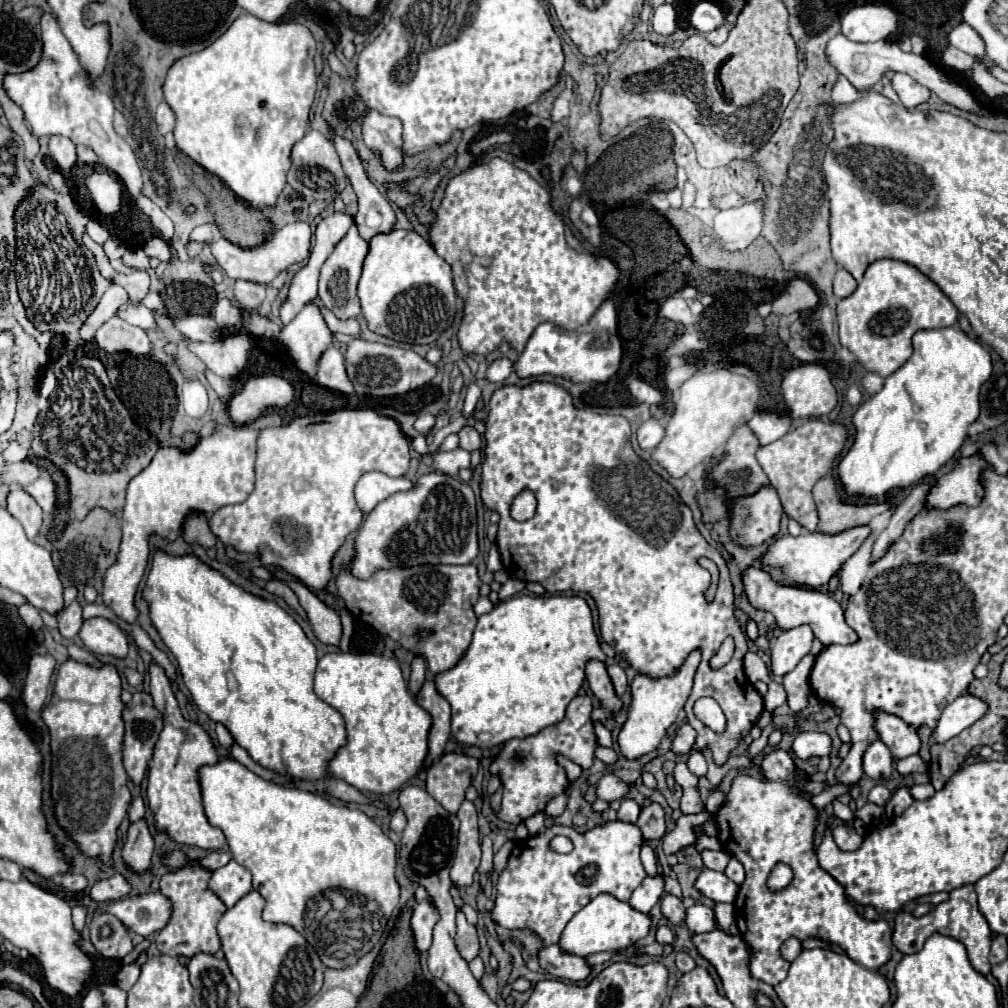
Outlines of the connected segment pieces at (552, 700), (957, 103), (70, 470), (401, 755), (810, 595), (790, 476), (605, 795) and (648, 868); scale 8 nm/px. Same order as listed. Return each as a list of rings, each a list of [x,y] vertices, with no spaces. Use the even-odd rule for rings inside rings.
[[[516,595],[502,601],[490,613],[478,617],[472,643],[460,663],[438,675],[436,689],[452,707],[452,735],[466,745],[490,749],[510,739],[522,739],[540,733],[544,727],[564,719],[568,703],[580,691],[588,661],[606,661],[592,623],[592,611],[578,595]]]
[[[836,35],[830,39],[828,47],[826,47],[826,57],[828,61],[858,89],[858,91],[868,91],[874,87],[874,83],[878,83],[878,79],[888,73],[888,71],[902,71],[902,73],[910,73],[918,83],[922,83],[924,87],[928,87],[932,93],[936,93],[944,103],[974,113],[974,115],[986,115],[984,107],[976,101],[973,92],[966,89],[964,85],[952,81],[950,77],[944,75],[944,71],[940,71],[936,65],[932,65],[924,55],[916,55],[916,53],[904,53],[900,51],[900,47],[894,41],[874,41],[874,43],[856,43],[850,41],[844,35]]]
[[[64,353],[58,361],[54,361],[52,369],[58,377],[58,387],[50,395],[50,411],[46,413],[44,421],[40,421],[40,427],[34,433],[32,451],[38,457],[48,457],[68,475],[70,509],[76,519],[80,521],[86,519],[86,515],[94,507],[102,507],[112,515],[118,515],[124,509],[126,485],[152,461],[152,455],[158,451],[158,441],[134,425],[132,417],[128,415],[128,409],[120,403],[120,399],[112,391],[106,369],[98,359],[80,353],[72,361],[66,361],[66,353]]]
[[[328,653],[318,661],[314,691],[346,721],[348,745],[330,763],[334,777],[376,795],[398,791],[410,779],[426,779],[432,717],[408,691],[394,659],[374,653]]]
[[[750,565],[742,571],[740,577],[742,577],[742,583],[744,583],[744,593],[746,593],[748,603],[754,609],[772,613],[774,619],[776,619],[776,625],[780,629],[792,629],[792,627],[798,627],[802,623],[806,623],[806,625],[812,627],[814,635],[824,645],[834,645],[834,643],[848,645],[848,643],[856,641],[856,633],[844,621],[844,613],[842,613],[840,603],[834,601],[830,595],[826,595],[822,591],[816,591],[816,589],[808,589],[808,587],[790,587],[790,585],[776,583],[772,579],[772,575],[762,567],[752,567]]]
[[[808,419],[800,427],[788,431],[784,437],[774,443],[762,445],[756,451],[756,459],[768,481],[778,489],[780,501],[784,505],[784,513],[788,519],[798,521],[810,533],[818,531],[818,511],[812,499],[812,487],[816,485],[816,477],[824,477],[832,473],[842,455],[848,441],[848,429],[842,423],[822,423],[820,419]]]
[[[614,773],[604,775],[604,777],[600,779],[600,783],[598,783],[598,789],[596,789],[598,797],[600,797],[600,799],[606,799],[606,801],[624,799],[624,797],[628,795],[628,791],[630,791],[630,785],[624,783],[624,781],[622,781],[620,777],[616,777]]]
[[[642,847],[640,858],[647,875],[654,876],[658,874],[657,871],[657,858],[655,851],[650,847]]]

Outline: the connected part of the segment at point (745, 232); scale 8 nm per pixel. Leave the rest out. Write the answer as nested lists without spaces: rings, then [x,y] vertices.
[[[750,201],[734,209],[720,211],[714,221],[714,235],[726,251],[746,249],[762,231],[766,201]]]

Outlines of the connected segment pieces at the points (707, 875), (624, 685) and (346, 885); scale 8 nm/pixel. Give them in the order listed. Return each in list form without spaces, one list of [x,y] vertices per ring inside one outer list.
[[[704,869],[698,875],[696,889],[704,897],[712,901],[720,901],[720,903],[734,903],[736,893],[738,893],[738,885],[734,881],[730,881],[724,873],[712,871],[712,869]]]
[[[616,663],[616,665],[610,665],[610,667],[608,667],[608,673],[610,673],[610,677],[612,677],[612,683],[614,683],[616,693],[618,693],[618,695],[624,695],[626,689],[628,689],[628,681],[626,681],[624,669]]]
[[[222,759],[212,767],[200,769],[202,801],[210,825],[224,831],[232,857],[250,869],[252,887],[266,899],[264,919],[272,923],[288,923],[296,931],[304,931],[304,907],[308,900],[328,889],[346,889],[374,900],[384,915],[390,915],[400,899],[396,881],[396,845],[382,829],[358,809],[332,805],[324,797],[304,789],[294,789],[262,779],[234,759]]]

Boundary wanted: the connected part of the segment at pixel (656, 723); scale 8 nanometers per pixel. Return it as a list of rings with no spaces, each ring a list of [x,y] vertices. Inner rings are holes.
[[[694,649],[672,677],[650,677],[650,675],[634,677],[634,681],[630,685],[632,703],[628,709],[628,721],[624,723],[624,727],[618,735],[618,745],[626,759],[636,759],[636,757],[642,757],[642,755],[658,749],[662,737],[666,735],[666,729],[676,721],[678,711],[684,707],[684,703],[690,695],[692,679],[694,679],[698,663],[700,663],[700,649]]]

